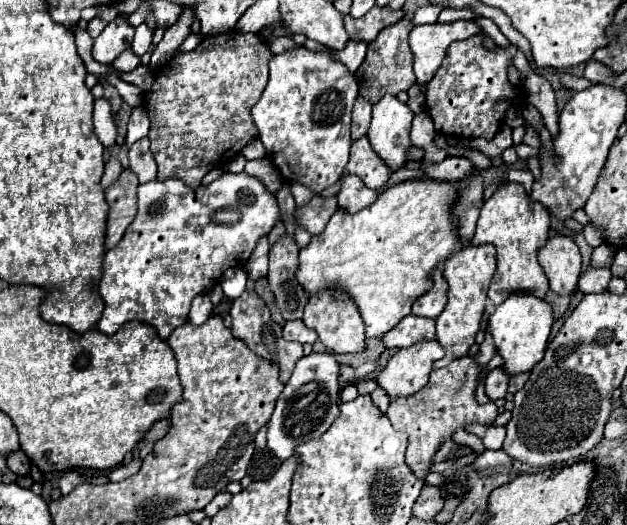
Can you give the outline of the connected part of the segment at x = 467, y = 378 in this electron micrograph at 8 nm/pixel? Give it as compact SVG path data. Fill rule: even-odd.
M472 356L458 358L450 362L446 368L432 370L428 384L408 398L394 398L386 410L388 420L394 428L408 434L408 448L406 448L406 464L414 472L416 478L426 480L432 468L432 458L442 446L442 442L450 440L458 428L464 428L472 422L480 422L490 426L498 416L498 410L492 402L478 404L476 402L476 386L482 368L474 364Z

